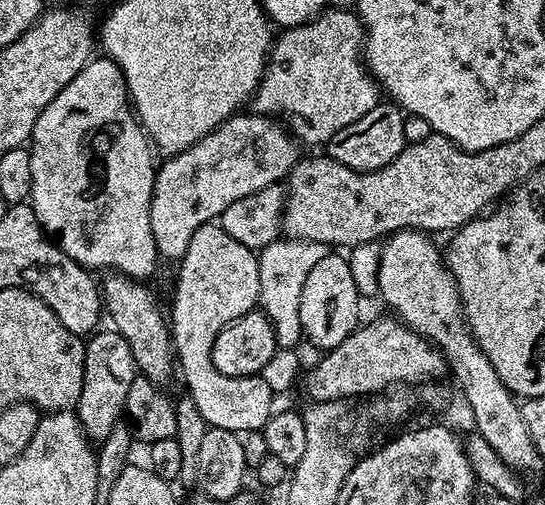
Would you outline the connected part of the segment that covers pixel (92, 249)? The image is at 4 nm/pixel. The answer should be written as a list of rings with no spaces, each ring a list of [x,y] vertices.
[[[107,55],[98,57],[89,60],[88,64],[82,67],[82,71],[78,71],[78,75],[74,75],[74,79],[70,79],[70,83],[66,83],[66,87],[62,87],[62,91],[58,91],[58,95],[46,107],[46,111],[42,111],[42,115],[38,115],[38,123],[34,123],[34,131],[28,149],[30,175],[32,176],[30,204],[38,223],[44,228],[44,232],[56,242],[56,246],[66,256],[77,261],[85,269],[89,271],[104,269],[103,271],[125,273],[127,277],[148,279],[148,276],[156,269],[156,261],[158,262],[158,237],[150,227],[150,207],[152,206],[152,192],[156,182],[158,161],[152,158],[154,149],[150,144],[150,138],[145,133],[143,125],[140,124],[130,104],[128,88],[124,82],[122,71],[113,63],[111,57]]]

